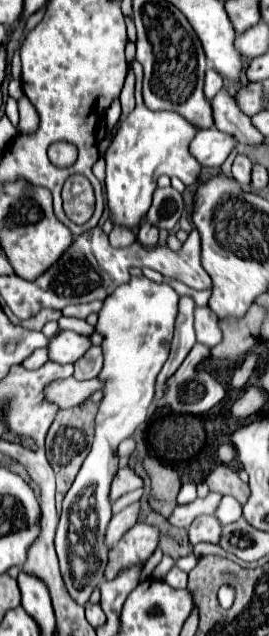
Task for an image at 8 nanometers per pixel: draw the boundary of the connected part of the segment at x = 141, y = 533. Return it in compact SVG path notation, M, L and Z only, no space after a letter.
M137 523L129 529L123 539L109 551L109 567L105 571L107 579L113 579L123 567L145 563L159 545L159 529L149 523Z

